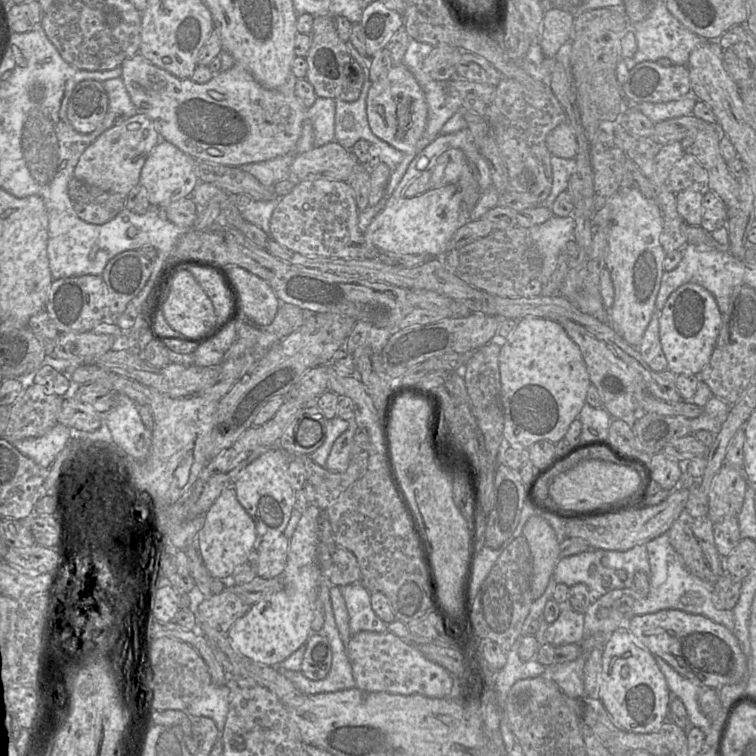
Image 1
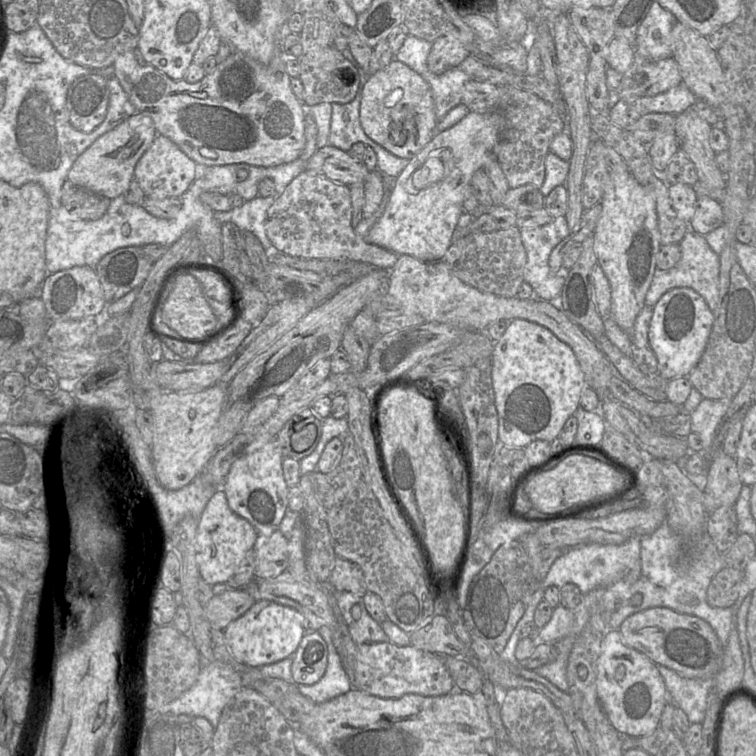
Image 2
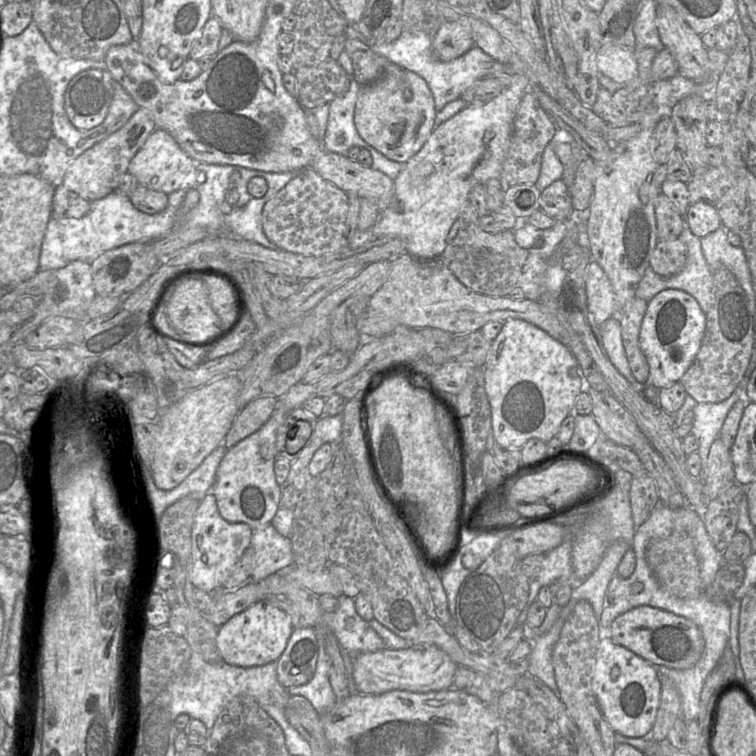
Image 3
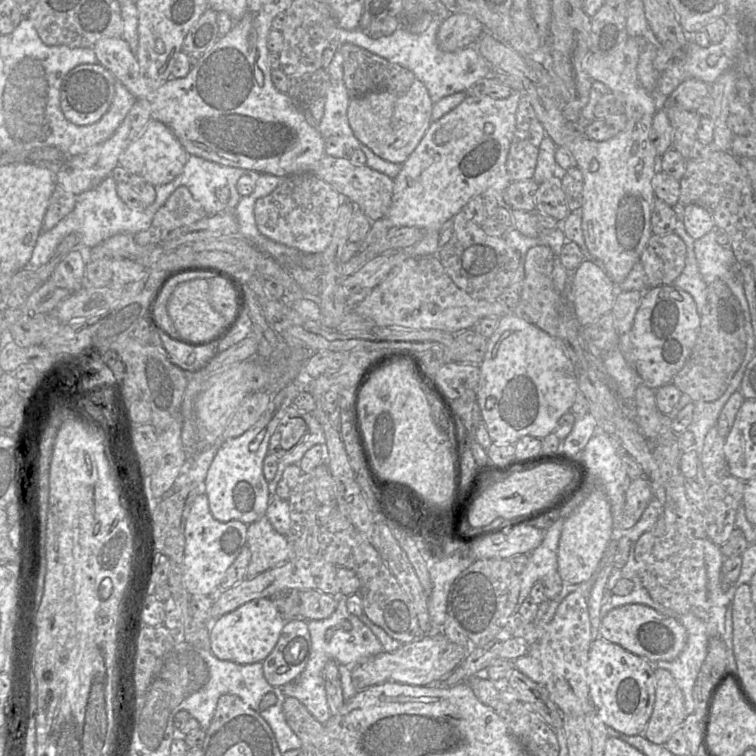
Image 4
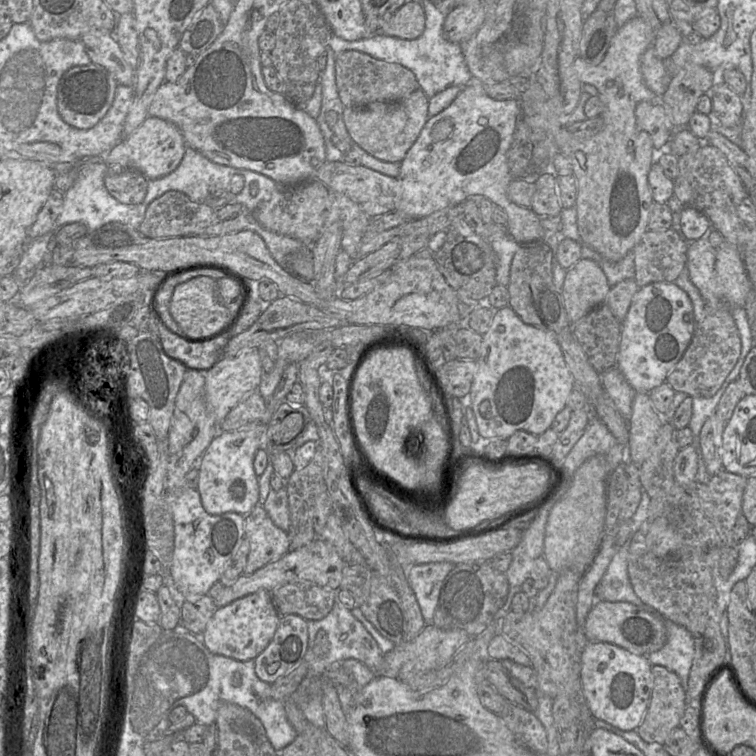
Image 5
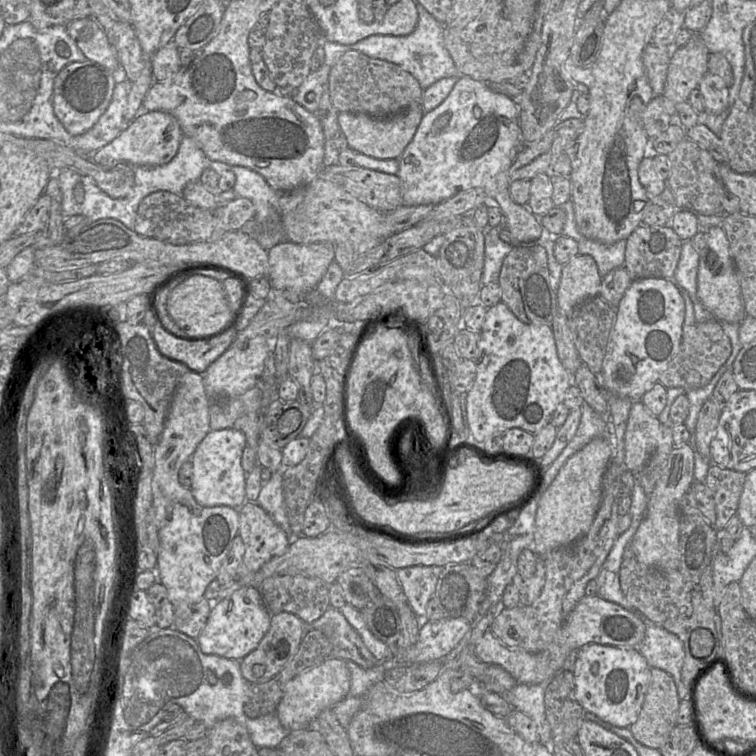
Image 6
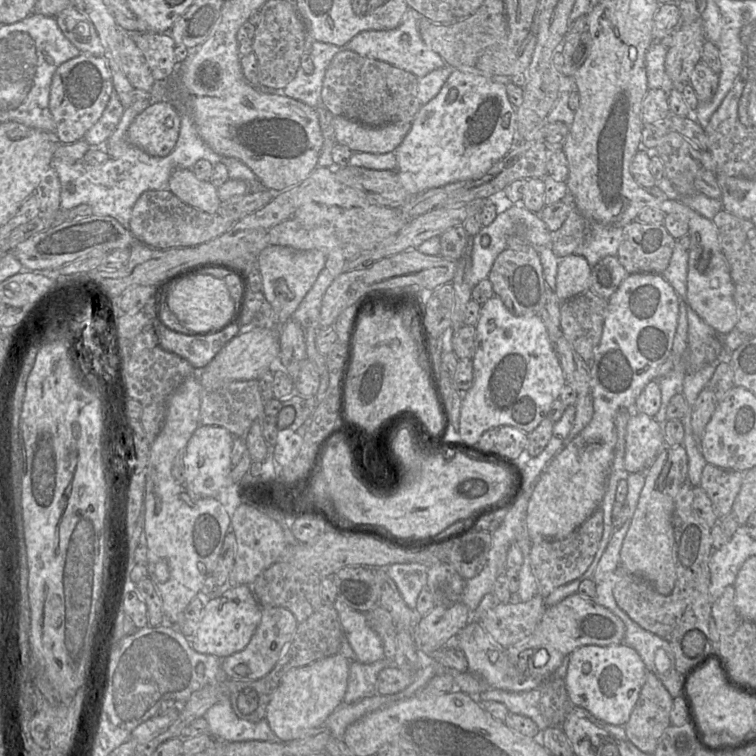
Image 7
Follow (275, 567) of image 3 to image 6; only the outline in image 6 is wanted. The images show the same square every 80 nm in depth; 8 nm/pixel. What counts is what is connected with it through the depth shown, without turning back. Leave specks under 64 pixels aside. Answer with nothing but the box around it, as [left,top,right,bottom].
[236,501,290,579]

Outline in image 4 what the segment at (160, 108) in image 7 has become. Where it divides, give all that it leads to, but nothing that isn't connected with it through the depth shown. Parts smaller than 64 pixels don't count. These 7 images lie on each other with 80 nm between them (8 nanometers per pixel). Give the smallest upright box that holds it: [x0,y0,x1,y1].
[118,119,188,187]

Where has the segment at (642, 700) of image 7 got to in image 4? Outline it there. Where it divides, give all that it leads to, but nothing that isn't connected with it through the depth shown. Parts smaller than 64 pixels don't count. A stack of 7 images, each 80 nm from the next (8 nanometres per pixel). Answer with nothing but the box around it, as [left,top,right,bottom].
[642,667,686,745]

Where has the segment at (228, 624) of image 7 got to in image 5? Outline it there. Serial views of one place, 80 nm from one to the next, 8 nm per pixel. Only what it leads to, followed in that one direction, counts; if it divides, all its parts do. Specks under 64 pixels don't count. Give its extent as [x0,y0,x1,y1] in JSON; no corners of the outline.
[201,590,281,661]

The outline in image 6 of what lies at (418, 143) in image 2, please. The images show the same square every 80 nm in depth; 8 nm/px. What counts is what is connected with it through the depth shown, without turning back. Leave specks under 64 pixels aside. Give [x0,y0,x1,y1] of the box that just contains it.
[338,105,423,159]

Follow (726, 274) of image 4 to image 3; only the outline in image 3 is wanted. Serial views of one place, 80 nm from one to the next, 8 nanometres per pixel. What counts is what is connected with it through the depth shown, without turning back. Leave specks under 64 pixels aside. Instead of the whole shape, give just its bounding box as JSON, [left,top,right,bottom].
[701,225,754,296]

